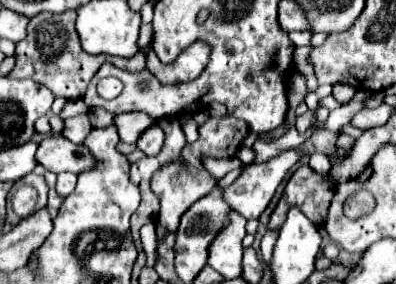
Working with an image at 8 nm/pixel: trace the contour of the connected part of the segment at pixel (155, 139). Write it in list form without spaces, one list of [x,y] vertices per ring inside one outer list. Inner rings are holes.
[[[152,125],[152,129],[146,129],[138,141],[138,149],[144,151],[146,155],[156,155],[160,153],[164,145],[164,131],[160,129],[160,125]]]

